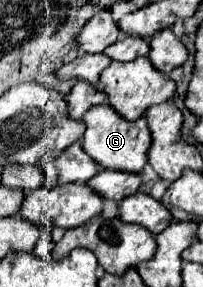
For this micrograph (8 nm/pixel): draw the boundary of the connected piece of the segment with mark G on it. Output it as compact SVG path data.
M95 106L85 116L81 116L81 122L85 124L85 134L81 140L81 148L89 154L89 158L107 170L119 170L119 172L141 172L147 164L147 150L151 144L151 134L147 130L145 116L135 122L123 120L117 112L113 112L111 106Z

